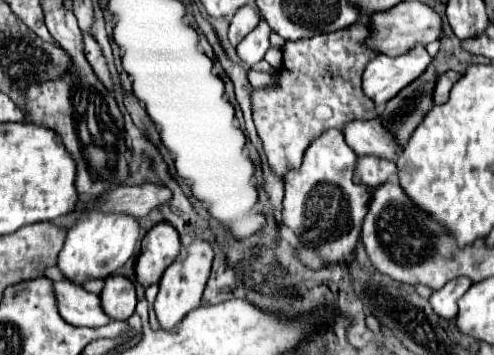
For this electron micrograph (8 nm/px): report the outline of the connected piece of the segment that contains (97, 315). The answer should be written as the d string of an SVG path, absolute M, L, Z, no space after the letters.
M62 280L54 282L58 308L62 318L72 326L106 326L110 318L104 314L100 296L84 290L82 286Z

